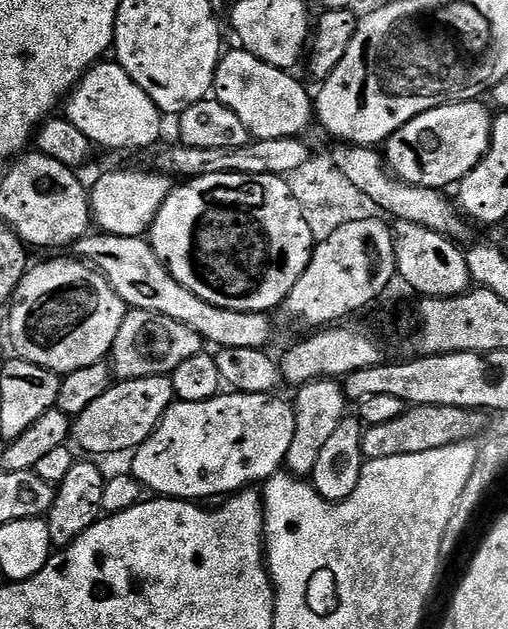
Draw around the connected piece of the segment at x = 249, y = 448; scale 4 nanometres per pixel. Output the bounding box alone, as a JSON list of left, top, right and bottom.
[129,391,294,499]

